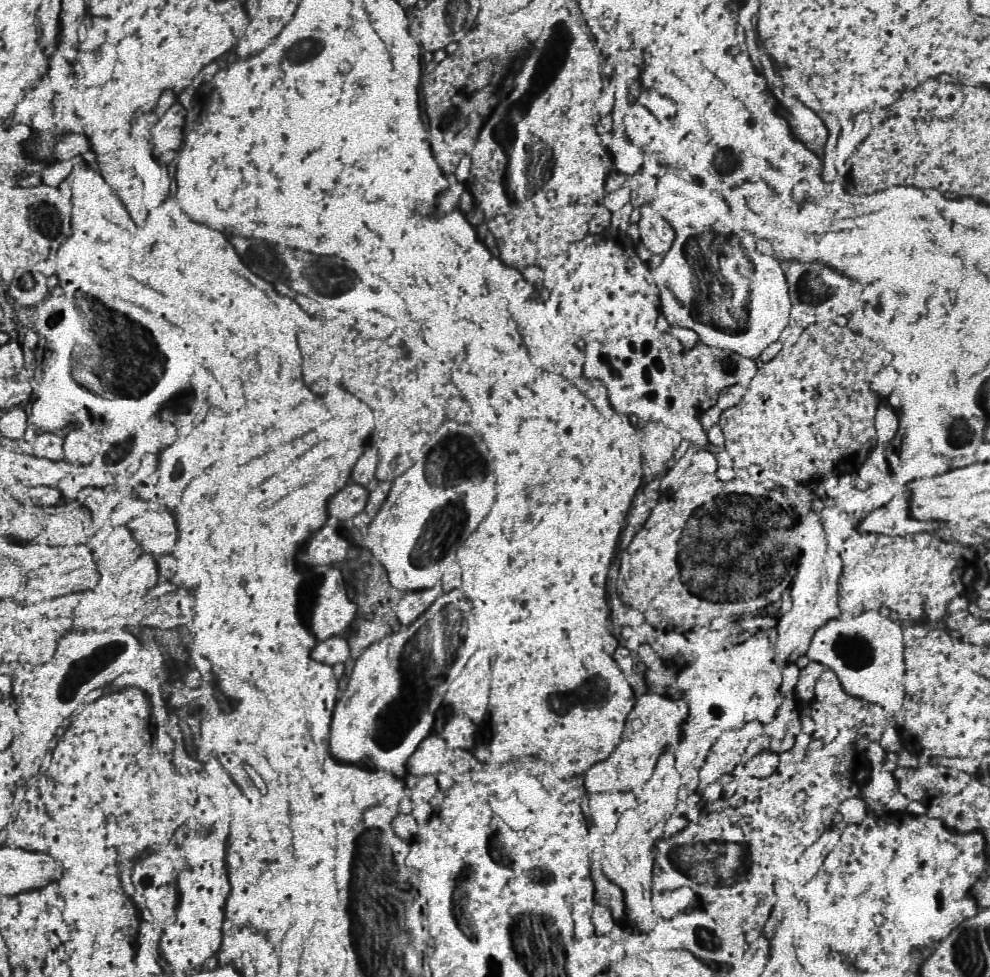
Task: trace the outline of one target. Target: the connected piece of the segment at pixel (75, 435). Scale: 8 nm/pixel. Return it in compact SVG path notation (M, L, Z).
M74 429L66 435L64 441L64 451L66 451L66 459L74 461L74 463L92 463L94 459L94 451L92 451L92 437L80 429Z

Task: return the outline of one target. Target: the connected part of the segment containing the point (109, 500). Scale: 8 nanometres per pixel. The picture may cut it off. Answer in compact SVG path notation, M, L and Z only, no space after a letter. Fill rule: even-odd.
M86 487L78 495L78 503L90 511L94 525L102 527L106 521L106 515L110 515L116 509L116 491Z

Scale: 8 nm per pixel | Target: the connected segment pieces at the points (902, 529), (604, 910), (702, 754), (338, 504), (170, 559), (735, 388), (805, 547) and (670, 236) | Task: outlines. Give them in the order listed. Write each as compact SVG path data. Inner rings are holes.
M906 495L894 497L890 503L876 507L870 511L856 529L862 533L880 533L880 535L908 535L918 531L934 531L940 525L948 523L930 523L930 521L916 521L908 517L908 499Z
M596 905L596 907L594 907L594 913L592 913L592 925L594 925L594 931L596 931L598 935L610 935L610 931L614 929L616 923L612 921L608 907Z
M708 727L700 733L692 733L688 735L684 741L680 741L680 733L678 733L678 743L672 747L672 749L664 749L664 751L672 751L672 754L675 757L676 763L678 763L678 769L682 767L700 767L712 745L722 737L722 733L726 731L734 731L734 729L718 729L718 727ZM686 749L686 751L684 751Z
M346 483L338 493L334 493L326 501L326 515L338 519L338 521L348 521L356 513L362 511L364 501L366 501L366 487L356 485L356 483Z
M162 555L162 557L156 557L156 561L160 567L160 575L164 575L164 577L172 577L178 569L174 555Z
M732 385L728 389L724 389L720 395L718 395L718 407L720 409L726 409L726 407L732 407L736 405L744 395L744 387L742 385Z
M810 511L804 519L802 519L802 523L800 523L800 527L794 527L795 535L794 535L794 543L796 543L796 547L800 547L800 555L798 557L798 567L796 567L796 572L794 572L790 579L786 579L782 585L784 587L780 587L782 591L778 591L778 595L772 601L772 609L771 616L778 618L778 624L776 627L765 630L768 633L768 639L774 643L774 661L778 661L778 665L781 666L780 663L784 663L784 661L796 661L800 655L804 655L806 653L806 649L808 649L808 643L810 643L810 639L812 639L812 635L814 635L814 631L818 629L818 625L824 625L826 621L830 621L830 619L834 619L834 617L838 617L840 615L840 605L838 605L838 601L840 601L840 579L842 579L842 549L837 553L830 553L830 547L828 547L828 539L826 539L826 531L824 531L824 523L822 523L822 519L820 519L820 515L816 513L816 511Z
M644 203L640 207L640 239L652 253L664 253L674 241L674 229L650 207Z

